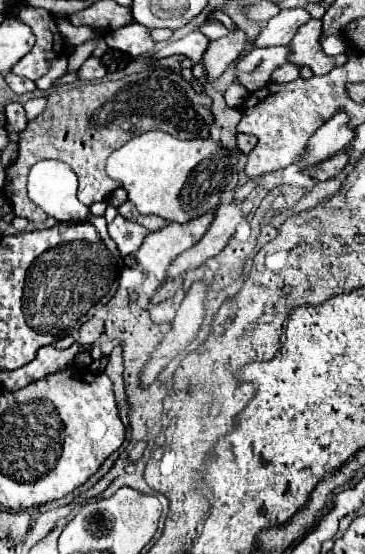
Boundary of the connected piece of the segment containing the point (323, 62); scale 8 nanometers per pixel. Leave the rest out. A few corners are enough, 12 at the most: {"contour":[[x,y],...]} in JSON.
{"contour":[[309,20],[289,42],[289,62],[321,76],[347,62],[319,44],[322,21]]}

